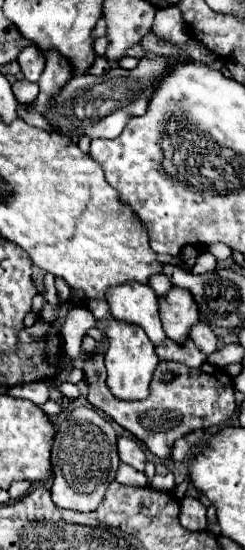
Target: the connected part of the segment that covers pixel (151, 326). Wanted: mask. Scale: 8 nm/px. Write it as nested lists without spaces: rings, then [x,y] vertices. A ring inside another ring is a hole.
[[[126,282],[126,286],[114,286],[106,302],[110,304],[110,312],[116,320],[144,328],[154,346],[164,346],[168,336],[164,334],[162,328],[158,296],[150,286],[142,286],[138,282]]]

